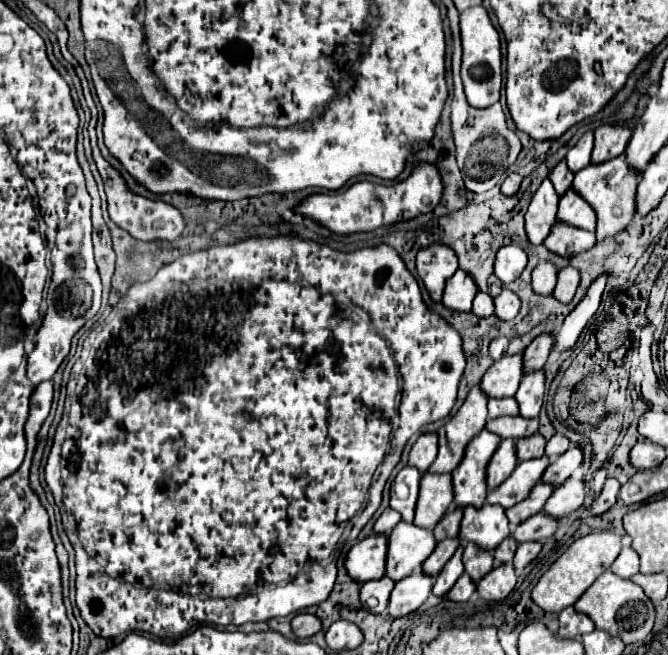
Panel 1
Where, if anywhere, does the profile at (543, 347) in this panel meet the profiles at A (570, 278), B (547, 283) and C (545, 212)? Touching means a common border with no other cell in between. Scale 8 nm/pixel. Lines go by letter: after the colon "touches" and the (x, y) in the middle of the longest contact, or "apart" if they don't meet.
A: apart
B: apart
C: apart

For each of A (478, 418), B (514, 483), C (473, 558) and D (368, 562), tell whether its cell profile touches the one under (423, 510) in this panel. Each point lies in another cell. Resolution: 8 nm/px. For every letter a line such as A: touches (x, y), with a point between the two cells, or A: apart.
A: touches (439, 472)
B: apart
C: apart
D: apart

